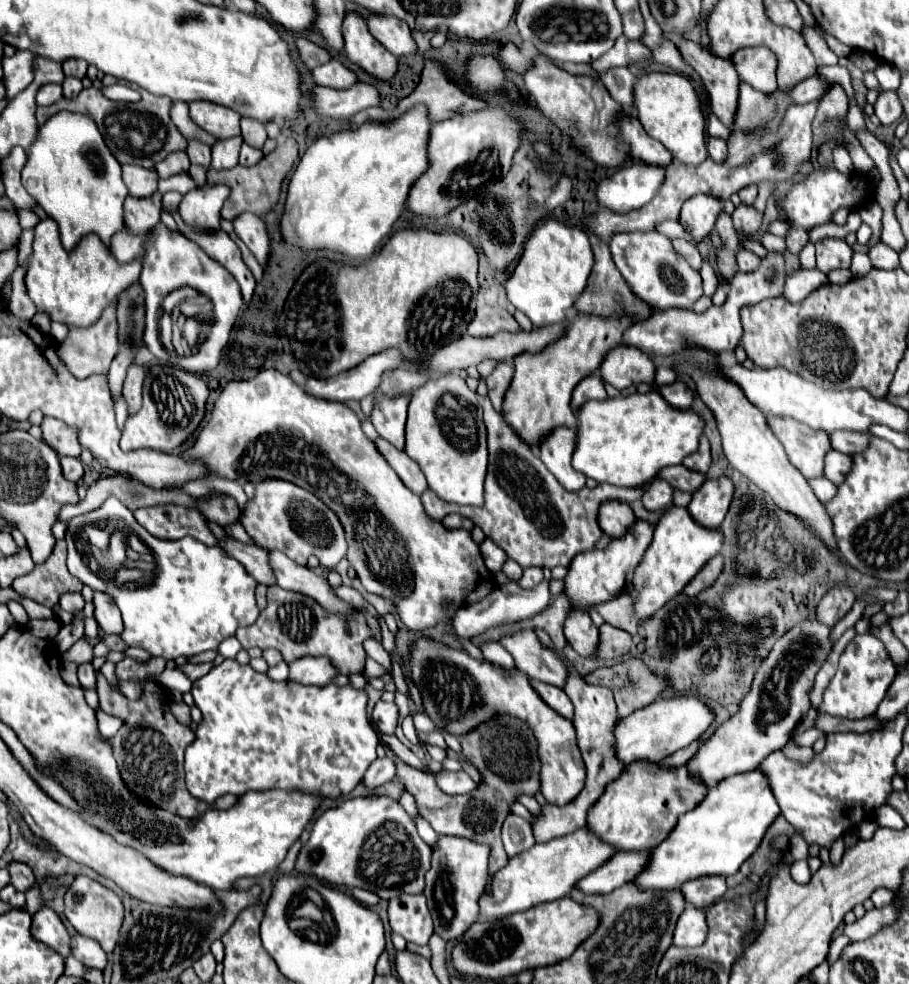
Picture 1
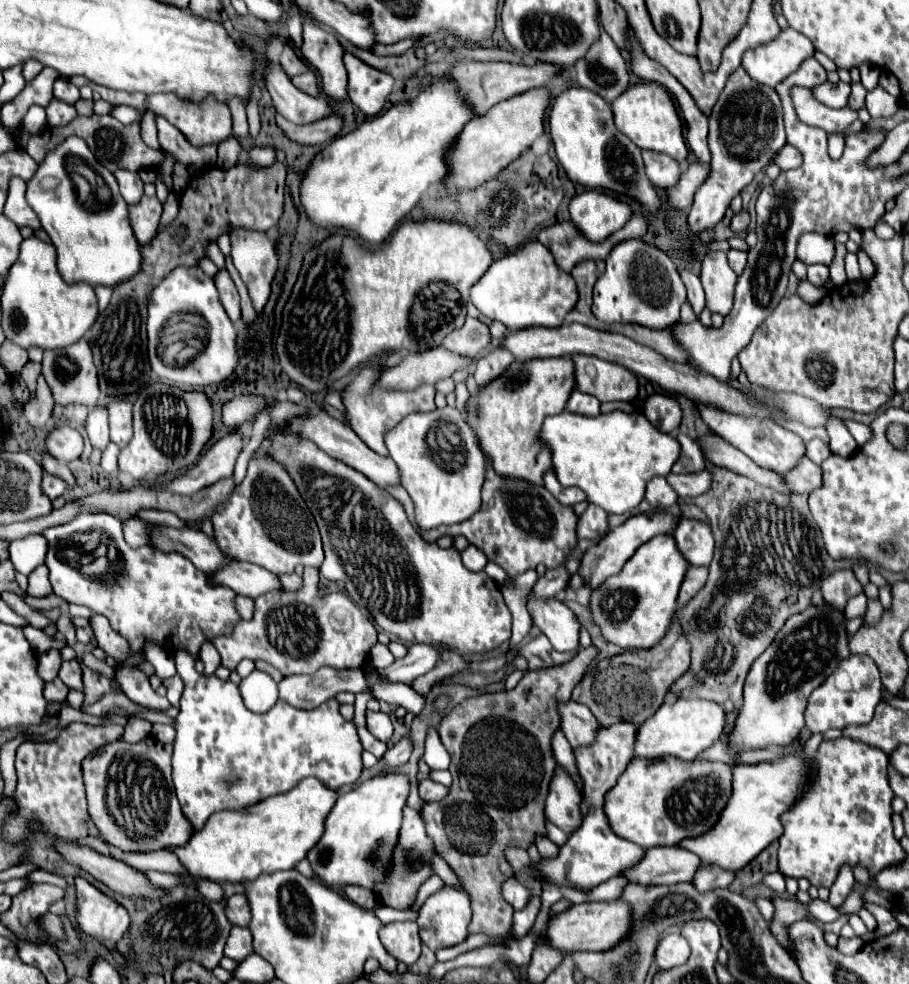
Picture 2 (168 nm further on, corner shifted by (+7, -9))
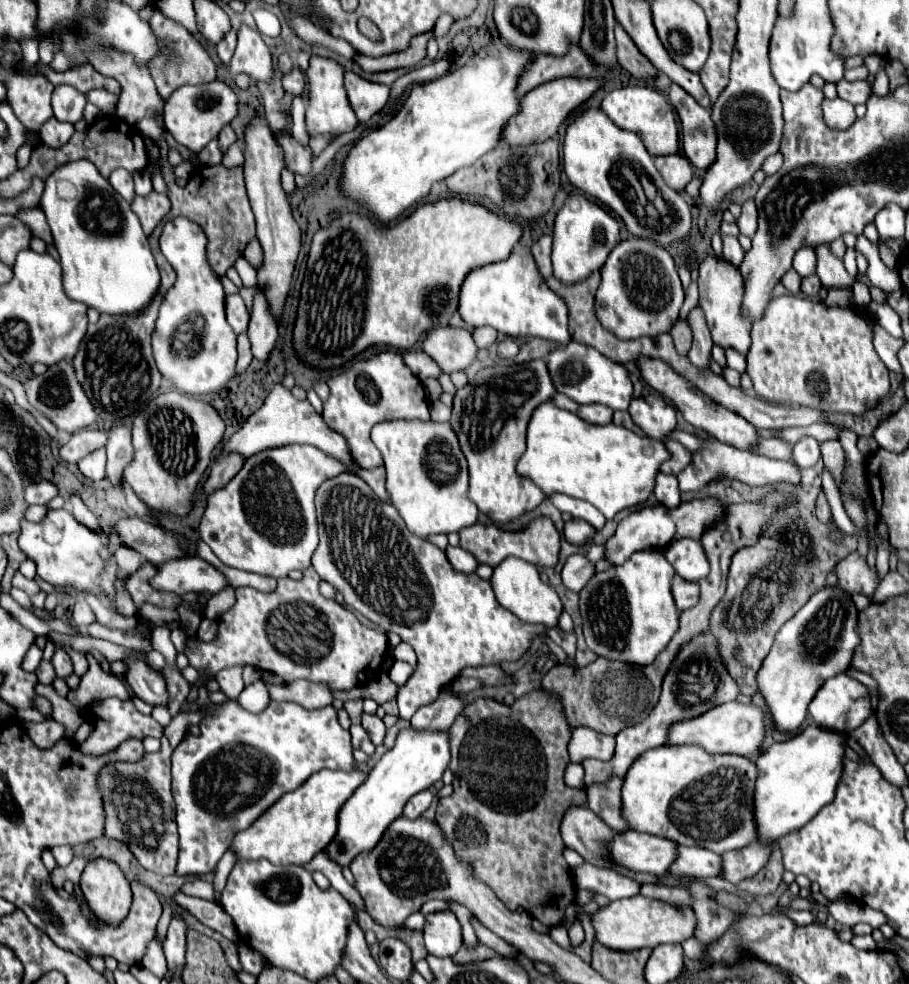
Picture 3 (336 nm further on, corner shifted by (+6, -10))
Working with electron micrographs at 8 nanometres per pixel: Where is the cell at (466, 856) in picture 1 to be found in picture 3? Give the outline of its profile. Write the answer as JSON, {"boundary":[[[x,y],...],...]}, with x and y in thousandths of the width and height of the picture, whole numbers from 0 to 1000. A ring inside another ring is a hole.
{"boundary":[[[496,925],[476,927],[468,933],[468,961],[472,970],[498,972],[507,963],[507,939]]]}

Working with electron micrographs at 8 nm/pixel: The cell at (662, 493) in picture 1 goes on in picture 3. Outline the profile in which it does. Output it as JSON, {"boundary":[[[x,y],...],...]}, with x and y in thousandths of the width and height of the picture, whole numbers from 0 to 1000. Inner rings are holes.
{"boundary":[[[725,482],[721,488],[721,506],[725,512],[729,512],[732,516],[745,516],[749,500],[745,494],[745,486],[740,482]]]}

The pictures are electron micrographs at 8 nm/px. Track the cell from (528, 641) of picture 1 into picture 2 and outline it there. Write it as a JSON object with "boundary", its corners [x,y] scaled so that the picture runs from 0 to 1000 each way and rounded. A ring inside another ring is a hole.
{"boundary":[[[627,712],[620,718],[616,718],[616,727],[618,727],[618,745],[629,757],[629,761],[649,759],[656,755],[660,735],[656,733],[656,729],[647,718]]]}

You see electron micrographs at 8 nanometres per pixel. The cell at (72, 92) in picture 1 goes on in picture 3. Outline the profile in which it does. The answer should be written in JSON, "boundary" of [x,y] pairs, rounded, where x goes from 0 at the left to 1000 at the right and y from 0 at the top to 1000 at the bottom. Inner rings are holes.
{"boundary":[[[56,118],[47,128],[45,128],[45,144],[56,148],[56,150],[65,150],[72,144],[76,144],[76,140],[80,138],[83,130],[80,126],[72,126],[67,122],[63,122],[61,118]]]}

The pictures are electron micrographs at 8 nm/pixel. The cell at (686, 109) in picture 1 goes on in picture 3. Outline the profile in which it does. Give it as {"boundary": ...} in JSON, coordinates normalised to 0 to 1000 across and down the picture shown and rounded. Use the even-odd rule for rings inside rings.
{"boundary":[[[716,87],[681,89],[681,91],[670,93],[663,100],[661,110],[681,130],[703,136],[710,152],[716,159],[732,159],[732,157],[745,157],[747,154],[747,132],[745,132],[740,108],[736,106],[736,102],[725,91],[721,91]]]}

